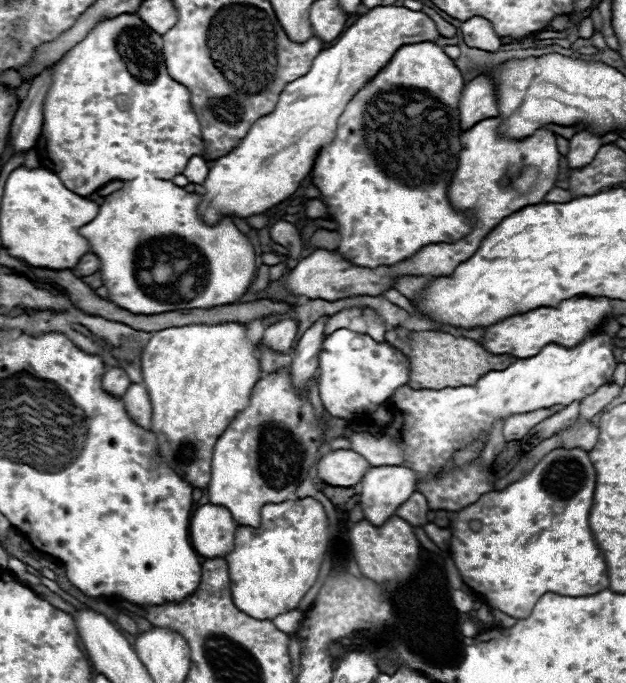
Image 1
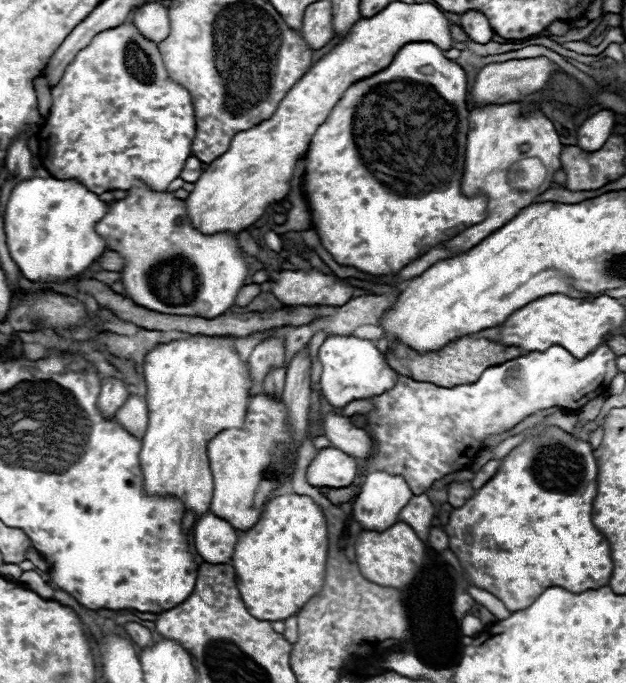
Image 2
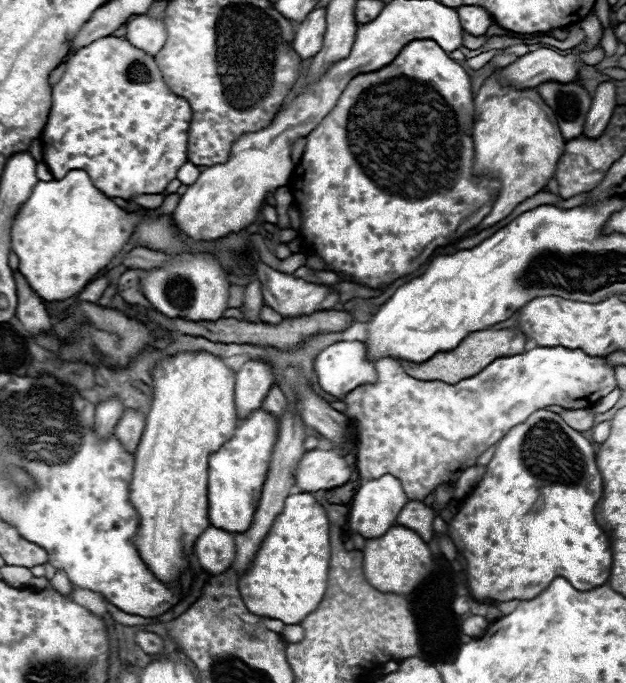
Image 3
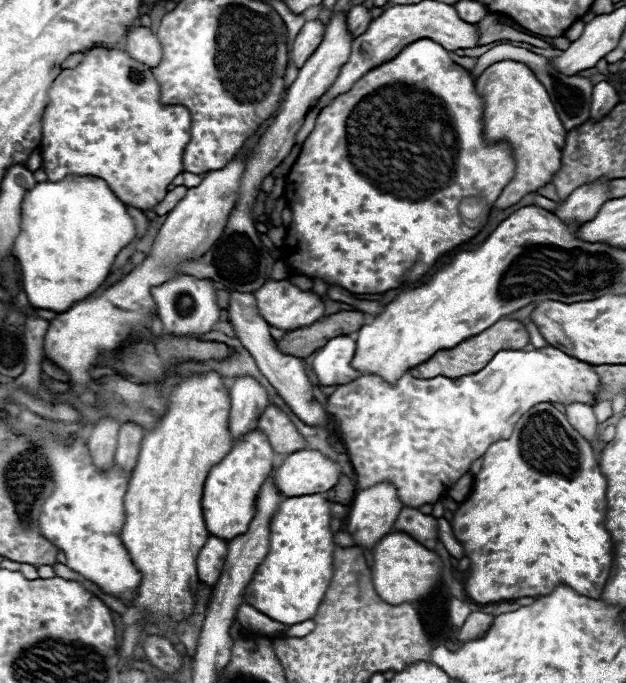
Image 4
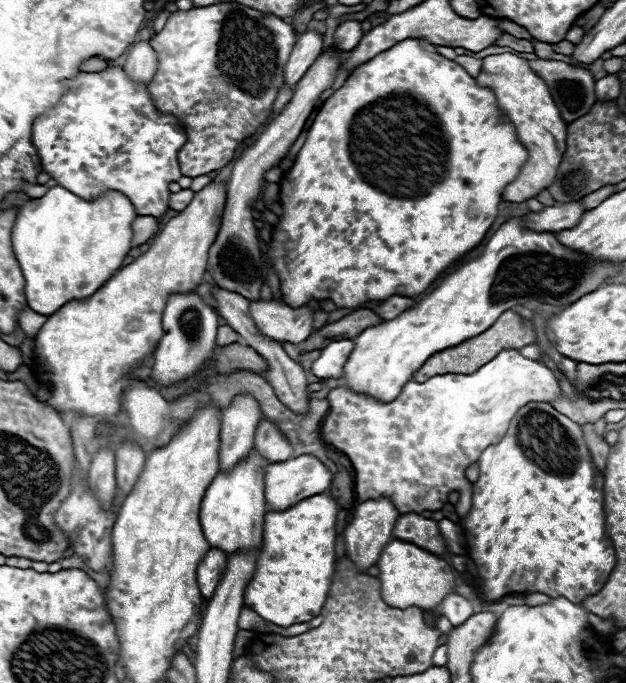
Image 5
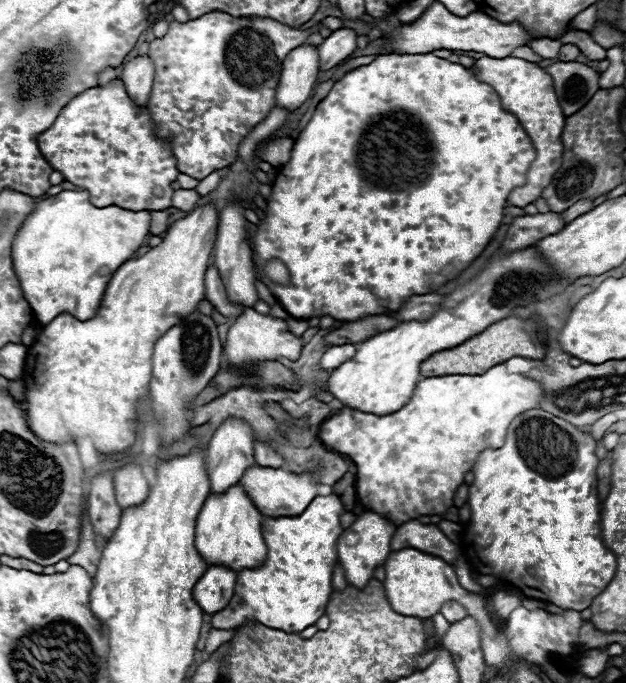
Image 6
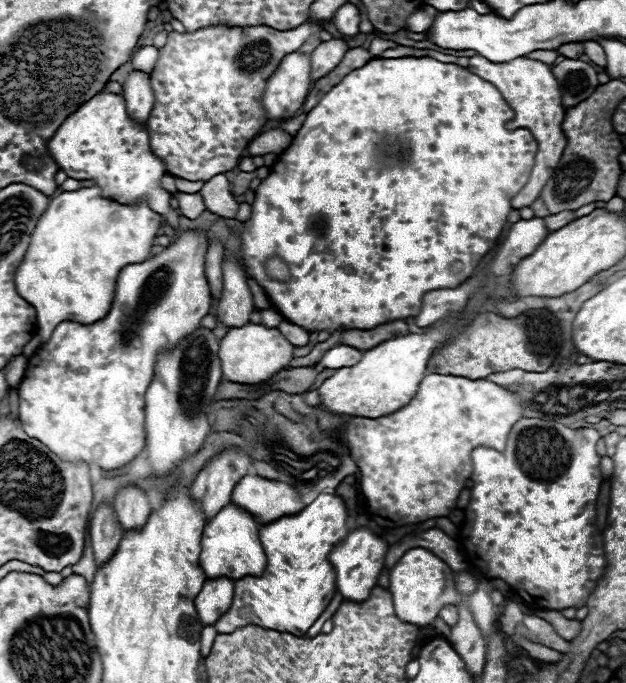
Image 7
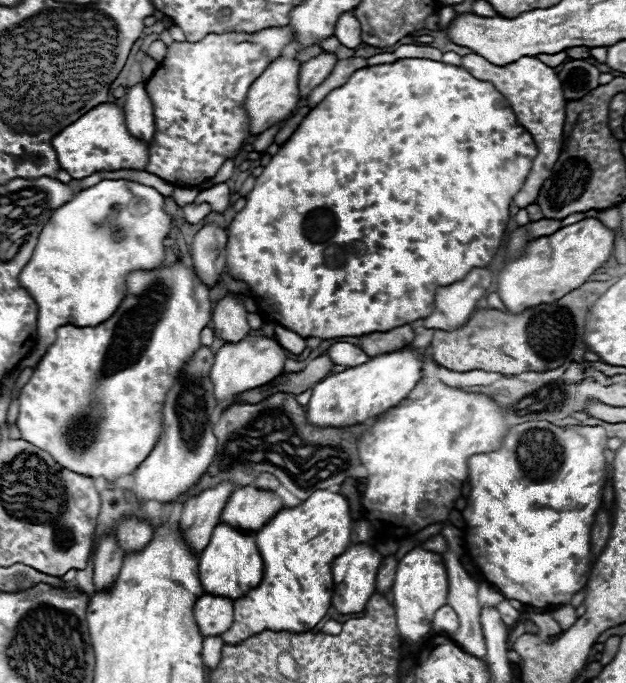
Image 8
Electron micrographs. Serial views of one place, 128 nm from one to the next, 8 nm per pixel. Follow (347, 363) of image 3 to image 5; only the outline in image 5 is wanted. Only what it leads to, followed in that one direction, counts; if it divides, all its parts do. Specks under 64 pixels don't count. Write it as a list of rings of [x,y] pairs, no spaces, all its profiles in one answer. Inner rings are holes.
[[[338,340],[338,342],[330,342],[320,358],[312,364],[312,372],[326,380],[326,378],[340,378],[342,376],[342,370],[344,370],[344,364],[350,356],[350,352],[354,350],[354,342],[352,340]]]

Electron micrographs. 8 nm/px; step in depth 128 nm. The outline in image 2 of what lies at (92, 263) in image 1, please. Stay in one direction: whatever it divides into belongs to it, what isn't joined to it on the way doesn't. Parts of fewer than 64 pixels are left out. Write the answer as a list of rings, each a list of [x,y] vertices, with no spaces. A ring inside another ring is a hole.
[[[106,250],[106,252],[96,260],[96,264],[100,264],[104,270],[120,272],[120,268],[124,268],[124,258],[122,258],[118,252],[110,252],[110,250]]]

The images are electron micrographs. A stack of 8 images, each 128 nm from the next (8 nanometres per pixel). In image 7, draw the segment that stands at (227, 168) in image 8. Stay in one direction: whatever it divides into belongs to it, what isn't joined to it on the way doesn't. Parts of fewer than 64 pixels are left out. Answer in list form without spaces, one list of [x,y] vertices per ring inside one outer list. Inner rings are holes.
[[[176,178],[176,188],[178,188],[178,192],[196,194],[202,186],[204,186],[202,180],[198,180],[198,182],[190,182],[190,180],[184,180],[184,178]]]

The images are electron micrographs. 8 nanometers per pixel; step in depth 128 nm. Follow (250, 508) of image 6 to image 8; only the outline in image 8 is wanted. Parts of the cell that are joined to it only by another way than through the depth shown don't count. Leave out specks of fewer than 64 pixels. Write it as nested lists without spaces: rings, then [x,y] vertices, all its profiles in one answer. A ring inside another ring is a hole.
[[[218,524],[212,532],[208,546],[204,548],[200,562],[198,562],[200,582],[204,592],[212,592],[212,596],[228,596],[228,600],[238,600],[248,592],[248,588],[256,588],[264,576],[262,556],[256,548],[252,532],[240,532],[232,526]]]

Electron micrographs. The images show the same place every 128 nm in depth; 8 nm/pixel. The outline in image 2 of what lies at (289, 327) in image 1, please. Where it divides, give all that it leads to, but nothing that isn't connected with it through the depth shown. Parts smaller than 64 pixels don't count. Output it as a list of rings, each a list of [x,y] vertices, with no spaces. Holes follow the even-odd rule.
[[[270,338],[270,340],[258,344],[248,358],[248,372],[250,372],[250,380],[252,380],[250,396],[260,394],[268,372],[272,368],[280,368],[280,366],[284,366],[284,342],[278,338]]]

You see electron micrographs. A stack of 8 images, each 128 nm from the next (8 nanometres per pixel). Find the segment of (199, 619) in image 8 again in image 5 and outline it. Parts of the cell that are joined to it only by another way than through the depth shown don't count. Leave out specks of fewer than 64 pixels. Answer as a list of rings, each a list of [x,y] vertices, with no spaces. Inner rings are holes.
[[[210,548],[198,566],[198,588],[204,600],[210,600],[212,592],[216,592],[216,584],[220,584],[220,580],[224,578],[224,568],[226,554],[222,550]]]

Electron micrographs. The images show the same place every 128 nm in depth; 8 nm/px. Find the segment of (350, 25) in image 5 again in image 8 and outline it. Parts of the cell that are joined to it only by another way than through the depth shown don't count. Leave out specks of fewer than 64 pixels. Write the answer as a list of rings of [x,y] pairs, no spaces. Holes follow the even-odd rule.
[[[326,52],[304,62],[300,66],[300,98],[306,98],[318,84],[322,84],[332,72],[334,64],[336,64],[336,56]]]

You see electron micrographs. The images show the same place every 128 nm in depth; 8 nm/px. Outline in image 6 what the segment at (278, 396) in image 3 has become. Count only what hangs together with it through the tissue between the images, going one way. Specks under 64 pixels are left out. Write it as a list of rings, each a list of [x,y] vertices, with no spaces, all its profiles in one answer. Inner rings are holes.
[[[262,442],[254,444],[254,458],[256,458],[256,464],[262,468],[282,468],[284,466],[284,460],[280,458],[280,454],[276,454],[270,446]]]

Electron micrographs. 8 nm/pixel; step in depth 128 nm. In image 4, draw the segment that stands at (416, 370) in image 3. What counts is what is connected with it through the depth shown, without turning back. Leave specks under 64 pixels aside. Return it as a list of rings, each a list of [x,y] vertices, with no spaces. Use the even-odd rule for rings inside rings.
[[[502,318],[496,324],[492,324],[490,328],[486,328],[484,332],[460,342],[458,346],[450,348],[450,350],[440,350],[436,352],[430,360],[410,368],[408,372],[412,376],[448,376],[448,378],[456,378],[456,376],[466,376],[476,373],[480,368],[484,368],[484,364],[488,364],[488,360],[492,360],[492,356],[504,348],[524,348],[528,344],[528,330],[522,322],[518,320],[510,320],[510,318]]]

